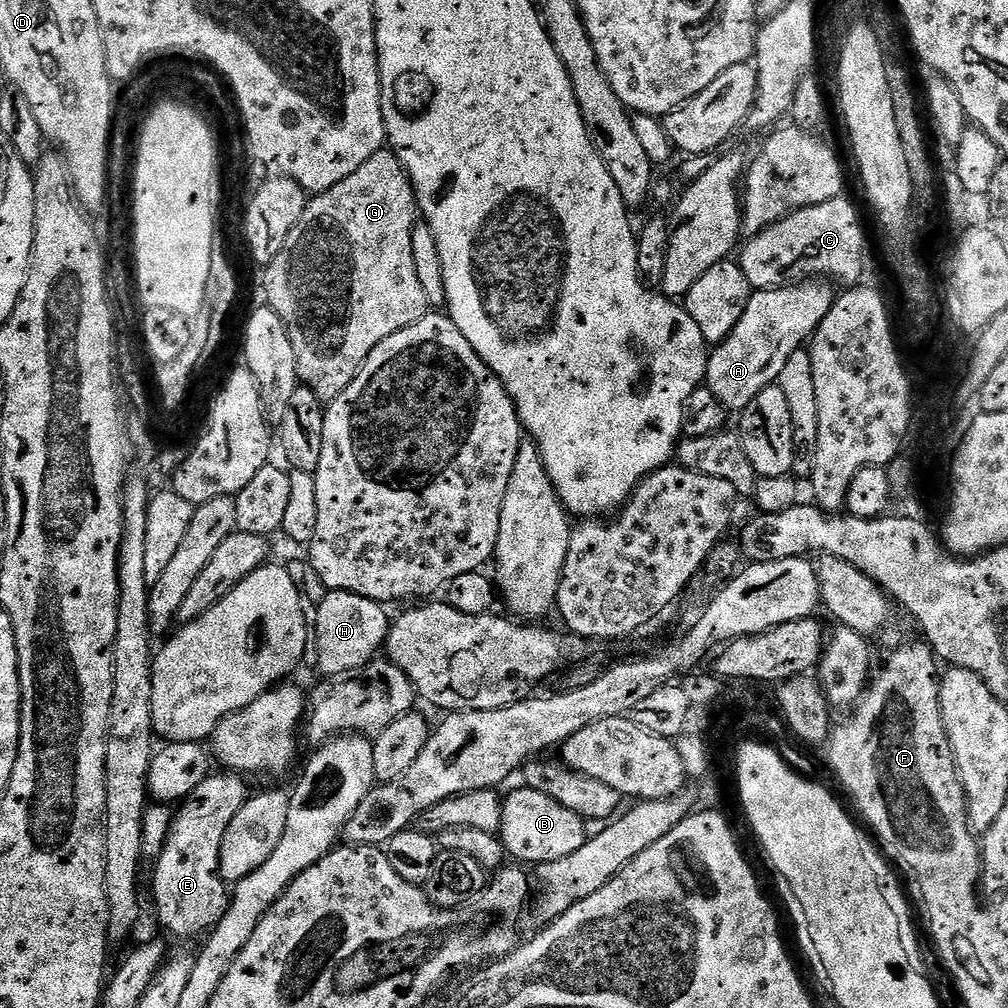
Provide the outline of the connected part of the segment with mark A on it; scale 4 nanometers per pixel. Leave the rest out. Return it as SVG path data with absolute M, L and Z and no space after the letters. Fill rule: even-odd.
M815 279L787 288L753 291L742 318L738 320L738 326L734 326L731 334L711 349L708 357L706 386L718 398L718 402L722 402L722 406L728 409L729 413L743 412L746 406L750 406L750 402L754 402L758 394L762 394L762 390L773 387L779 381L790 354L801 351L811 341L812 333L816 331L822 318L826 318L826 314L832 308L834 291L832 292L831 287L833 288L831 283Z

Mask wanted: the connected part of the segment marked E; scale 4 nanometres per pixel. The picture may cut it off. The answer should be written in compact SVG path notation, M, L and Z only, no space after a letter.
M220 770L201 782L175 809L164 849L155 857L152 900L161 926L180 940L211 933L228 909L230 892L220 876L222 838L226 838L230 822L248 801L250 789L244 780L243 775Z

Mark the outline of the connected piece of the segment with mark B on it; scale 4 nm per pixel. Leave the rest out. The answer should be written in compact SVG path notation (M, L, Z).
M527 786L519 787L509 796L503 797L502 826L498 833L504 844L505 853L511 859L512 856L516 859L513 861L524 866L558 862L558 858L566 858L584 845L586 821L583 818L574 814L574 810L568 810L566 806L562 806L562 802L554 802L554 798L538 790Z

